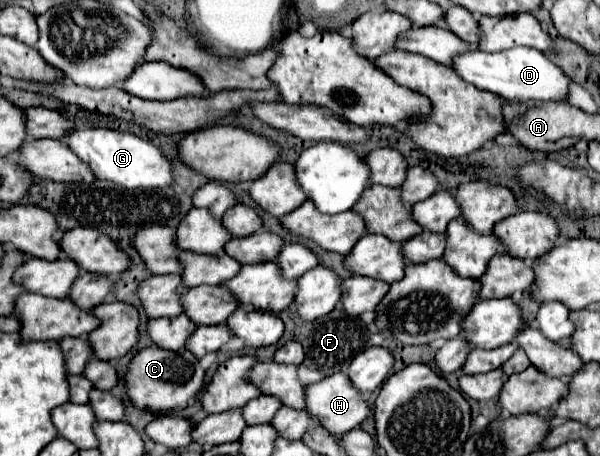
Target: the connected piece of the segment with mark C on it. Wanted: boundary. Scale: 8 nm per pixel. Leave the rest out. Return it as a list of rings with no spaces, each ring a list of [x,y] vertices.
[[[157,345],[141,349],[125,375],[127,395],[135,407],[149,409],[153,413],[179,413],[189,405],[191,399],[197,397],[205,387],[205,369],[199,365],[199,359],[183,349],[183,351],[167,351]]]

